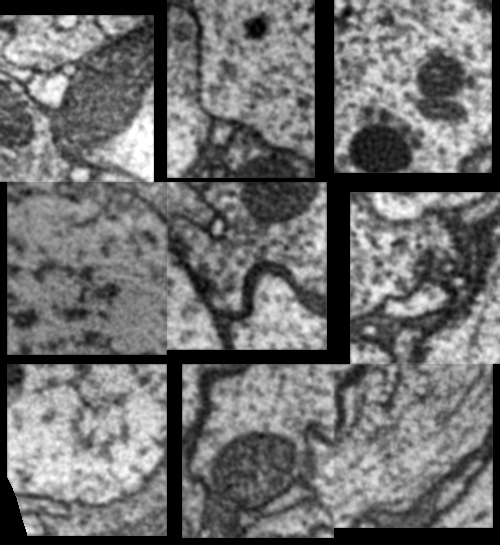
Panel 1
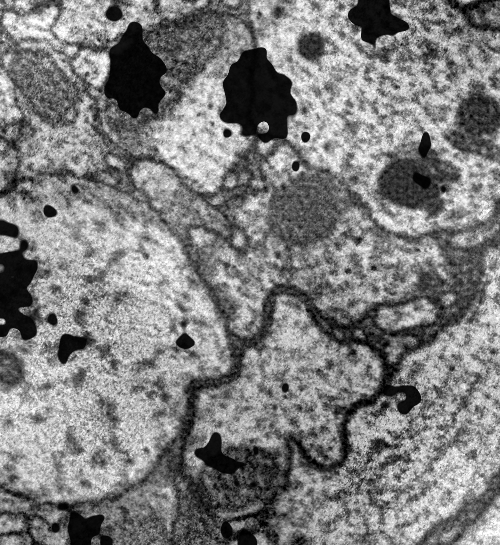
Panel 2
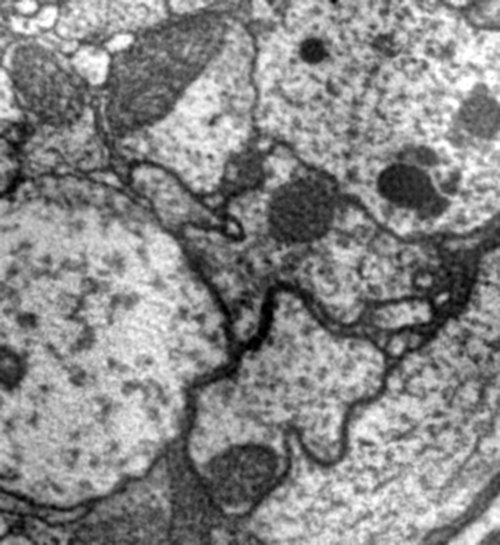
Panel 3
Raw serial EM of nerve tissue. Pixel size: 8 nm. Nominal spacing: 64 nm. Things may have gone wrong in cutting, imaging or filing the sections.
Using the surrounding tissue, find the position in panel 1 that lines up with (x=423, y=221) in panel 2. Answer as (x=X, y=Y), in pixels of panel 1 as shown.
(x=420, y=207)

